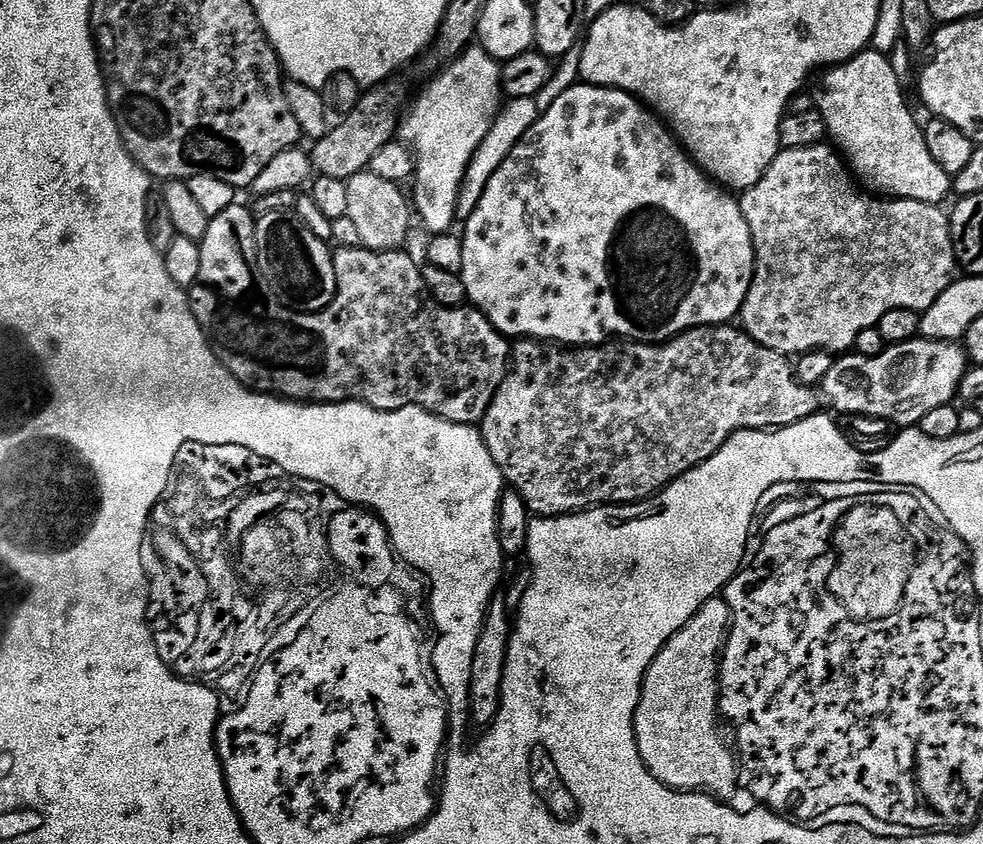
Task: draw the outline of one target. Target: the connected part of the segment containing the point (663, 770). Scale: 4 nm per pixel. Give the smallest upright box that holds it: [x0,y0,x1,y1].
[636,595,758,814]

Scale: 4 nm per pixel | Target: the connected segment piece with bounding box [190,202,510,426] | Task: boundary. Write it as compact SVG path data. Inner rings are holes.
M237 202L229 206L226 210L222 210L222 214L211 217L208 221L208 229L202 239L199 240L200 253L202 254L202 266L198 270L198 282L193 284L190 289L190 303L192 306L192 313L194 318L199 322L200 329L208 337L209 341L214 345L215 351L219 353L220 362L231 376L236 377L240 383L244 384L250 389L265 394L275 394L285 400L293 402L307 402L310 404L346 404L349 402L363 402L369 404L371 408L377 408L383 412L393 412L394 410L402 410L403 408L426 408L432 411L434 415L441 416L444 420L449 420L455 424L471 424L473 426L479 425L483 420L486 410L494 402L494 394L498 394L498 390L502 386L505 376L510 371L510 340L509 337L503 334L494 327L494 325L485 318L477 308L471 306L461 306L458 308L443 308L436 299L433 298L428 292L428 287L424 284L421 265L415 264L410 257L407 256L407 251L393 250L391 252L375 252L366 247L359 248L336 248L334 252L334 259L336 261L336 297L330 302L330 306L326 306L320 312L295 312L294 309L288 308L284 304L279 304L272 296L268 295L263 284L260 283L260 271L258 270L258 250L256 249L256 222L257 217L254 215L251 207L243 208L243 203Z

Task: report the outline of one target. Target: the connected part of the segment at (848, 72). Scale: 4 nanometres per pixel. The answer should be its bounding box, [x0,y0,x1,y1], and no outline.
[814,50,953,205]

